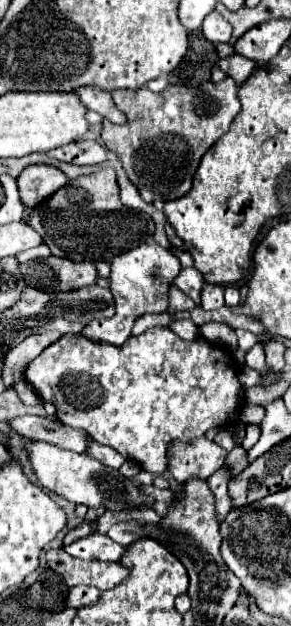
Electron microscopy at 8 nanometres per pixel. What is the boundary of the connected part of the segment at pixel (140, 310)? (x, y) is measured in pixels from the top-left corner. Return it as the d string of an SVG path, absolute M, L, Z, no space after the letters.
M142 244L126 254L120 254L112 260L112 274L110 274L110 290L116 300L116 314L110 320L92 320L88 323L82 336L90 340L104 340L108 344L122 344L132 330L136 318L146 312L160 314L168 310L168 288L170 282L180 272L180 260L174 252L158 246L158 244Z

